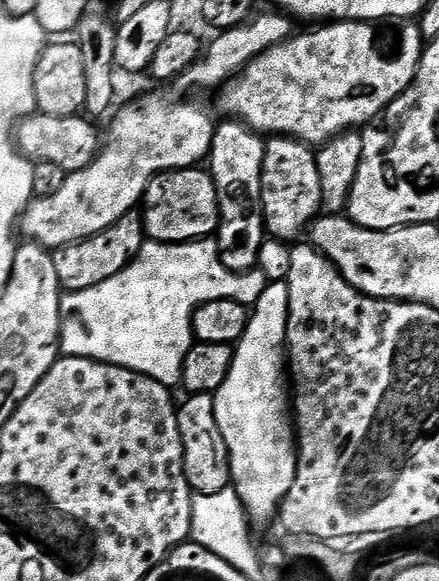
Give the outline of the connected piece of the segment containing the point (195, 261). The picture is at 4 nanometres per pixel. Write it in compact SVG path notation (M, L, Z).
M210 237L196 239L192 243L143 242L137 255L131 258L125 269L116 273L116 277L108 277L108 281L100 281L100 285L92 289L63 294L58 333L61 354L132 369L163 383L165 387L177 388L182 382L184 357L196 342L192 329L192 317L196 309L208 301L221 299L234 299L247 309L253 308L260 293L264 293L267 282L268 276L262 269L229 271L222 264L217 242Z

